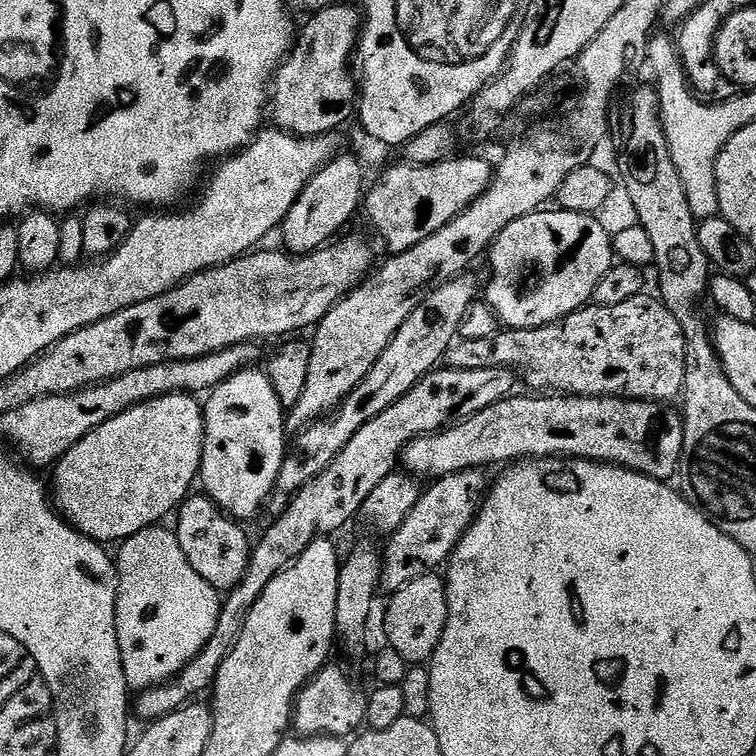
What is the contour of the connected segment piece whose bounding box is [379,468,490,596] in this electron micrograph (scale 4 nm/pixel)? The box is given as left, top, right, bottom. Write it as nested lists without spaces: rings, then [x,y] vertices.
[[[467,468],[431,481],[432,486],[421,493],[405,522],[389,535],[389,542],[384,546],[379,589],[383,595],[391,596],[414,579],[431,575],[451,557],[458,542],[480,513],[480,506],[488,494],[490,480],[484,474],[479,468]]]

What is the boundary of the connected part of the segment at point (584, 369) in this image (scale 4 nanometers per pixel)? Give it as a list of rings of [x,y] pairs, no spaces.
[[[641,294],[630,298],[630,302],[621,302],[618,306],[602,308],[599,306],[585,306],[576,312],[572,312],[564,320],[559,320],[557,324],[547,324],[541,328],[509,328],[497,331],[495,336],[490,338],[474,338],[473,340],[461,339],[452,345],[446,357],[447,367],[458,370],[482,370],[483,368],[511,368],[517,373],[521,381],[529,384],[529,389],[543,390],[548,394],[567,394],[569,396],[621,396],[627,400],[655,400],[657,402],[672,402],[672,399],[679,397],[684,391],[684,379],[686,378],[686,338],[684,328],[674,318],[663,300],[655,295]]]

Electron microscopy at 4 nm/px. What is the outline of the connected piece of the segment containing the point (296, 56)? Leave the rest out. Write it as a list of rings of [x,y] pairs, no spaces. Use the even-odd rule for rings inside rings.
[[[338,2],[334,6],[329,8],[321,8],[313,11],[312,16],[304,24],[304,29],[299,29],[298,35],[295,37],[294,43],[287,56],[284,57],[284,63],[276,69],[276,75],[272,78],[270,85],[270,120],[273,120],[277,129],[285,132],[291,132],[294,136],[326,136],[335,133],[336,128],[340,128],[348,119],[353,119],[354,109],[358,104],[358,89],[356,87],[356,81],[354,79],[354,72],[350,65],[354,60],[354,53],[356,51],[356,41],[360,39],[360,29],[362,27],[362,12],[359,7],[351,8],[350,5],[344,4],[344,2]]]

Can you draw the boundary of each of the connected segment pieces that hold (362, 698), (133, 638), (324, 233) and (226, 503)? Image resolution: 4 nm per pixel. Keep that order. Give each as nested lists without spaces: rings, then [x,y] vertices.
[[[335,662],[329,663],[321,668],[317,676],[309,680],[308,685],[296,697],[294,705],[295,731],[301,737],[351,737],[357,731],[355,728],[359,724],[365,723],[364,711],[367,705],[367,695],[356,689],[355,682]]]
[[[153,526],[138,530],[129,540],[119,545],[120,553],[115,553],[116,561],[116,633],[122,654],[122,666],[129,689],[143,690],[155,688],[165,680],[172,679],[210,642],[214,626],[218,626],[221,593],[206,582],[186,562],[186,554],[178,546],[175,531],[168,526]]]
[[[337,154],[331,162],[316,172],[294,202],[294,206],[290,206],[290,214],[286,214],[282,225],[283,247],[289,253],[307,256],[309,252],[320,251],[329,241],[343,233],[340,231],[351,222],[355,212],[361,211],[362,197],[366,192],[364,168],[354,157],[344,155]]]
[[[249,366],[207,393],[204,409],[204,452],[199,483],[233,520],[245,522],[267,505],[286,455],[286,409],[278,402],[267,371]]]

